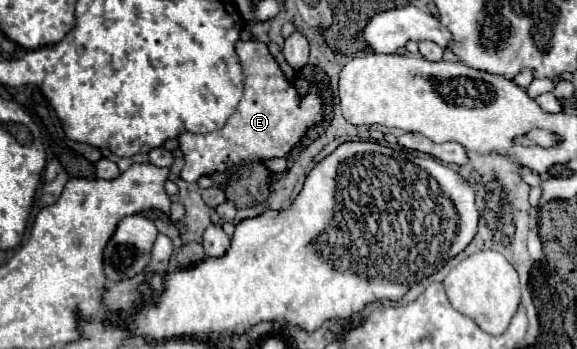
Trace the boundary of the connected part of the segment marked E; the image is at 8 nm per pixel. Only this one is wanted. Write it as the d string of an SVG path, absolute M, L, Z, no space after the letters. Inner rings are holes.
M238 41L234 45L242 73L244 73L244 93L238 103L236 113L226 121L222 129L212 133L178 135L180 149L184 153L186 165L182 169L184 181L196 181L202 175L212 175L214 171L230 171L244 161L264 161L270 157L286 157L290 149L302 139L308 127L322 121L322 99L314 87L310 87L304 99L298 97L292 83L282 75L282 69L268 53L268 47L260 41Z

